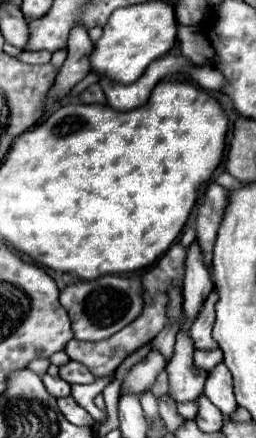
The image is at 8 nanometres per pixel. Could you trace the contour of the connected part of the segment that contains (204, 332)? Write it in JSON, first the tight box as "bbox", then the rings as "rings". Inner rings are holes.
{"bbox":[190,293,218,349],"rings":[[[210,293],[202,305],[200,315],[194,319],[190,327],[190,337],[198,349],[218,349],[218,343],[212,339],[212,325],[214,325],[214,307],[218,301],[218,293]]]}

